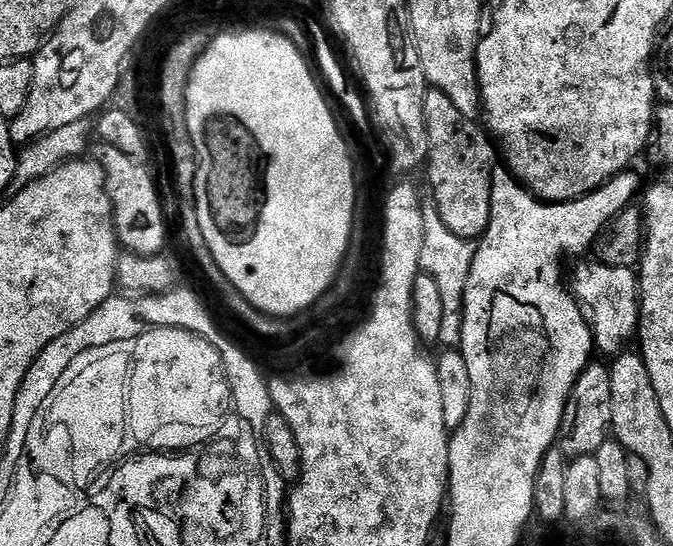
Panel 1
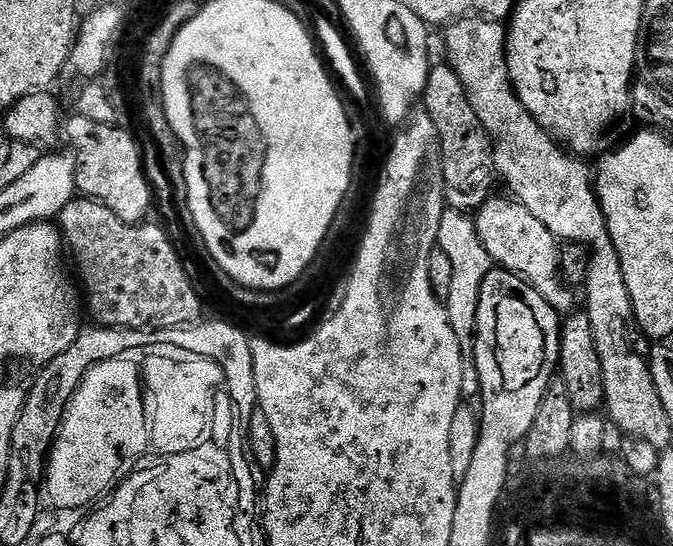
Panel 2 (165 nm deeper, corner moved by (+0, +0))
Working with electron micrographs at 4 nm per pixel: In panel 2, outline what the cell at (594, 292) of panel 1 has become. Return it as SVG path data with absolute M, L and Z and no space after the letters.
M515 198L508 200L488 201L475 213L476 229L478 230L490 258L501 268L515 272L517 276L523 276L529 284L535 286L538 294L550 302L550 306L556 312L567 314L577 307L576 296L571 287L560 275L560 250L558 241L526 206Z

